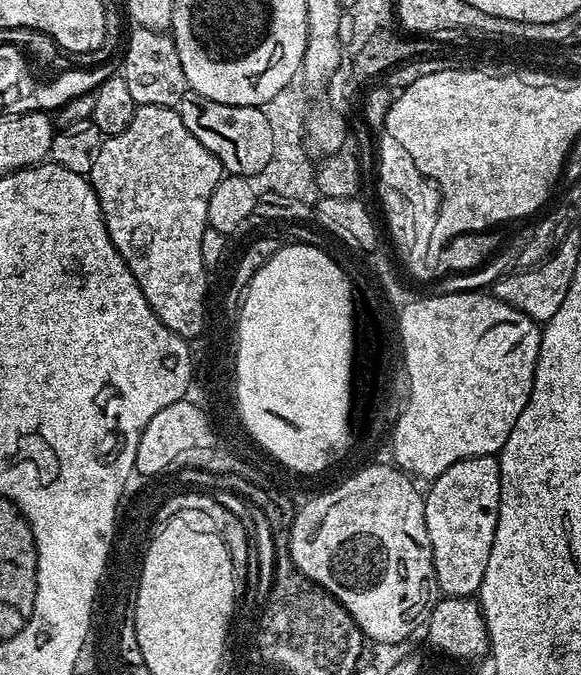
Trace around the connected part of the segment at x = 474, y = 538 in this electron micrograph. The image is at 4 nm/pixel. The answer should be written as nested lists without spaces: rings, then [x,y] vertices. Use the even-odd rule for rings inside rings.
[[[475,456],[462,462],[454,462],[450,470],[431,481],[424,496],[426,510],[426,530],[430,534],[432,561],[436,571],[436,581],[445,597],[475,597],[482,586],[486,566],[490,562],[490,550],[494,546],[494,530],[498,526],[498,506],[500,505],[500,462],[496,456]]]

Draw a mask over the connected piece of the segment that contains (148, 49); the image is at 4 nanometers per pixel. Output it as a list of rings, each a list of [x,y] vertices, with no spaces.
[[[139,26],[127,33],[128,45],[124,48],[124,69],[122,75],[126,87],[134,97],[137,106],[166,106],[176,108],[181,98],[190,90],[186,74],[182,74],[182,61],[178,58],[176,43],[167,31],[155,32],[153,28]]]

